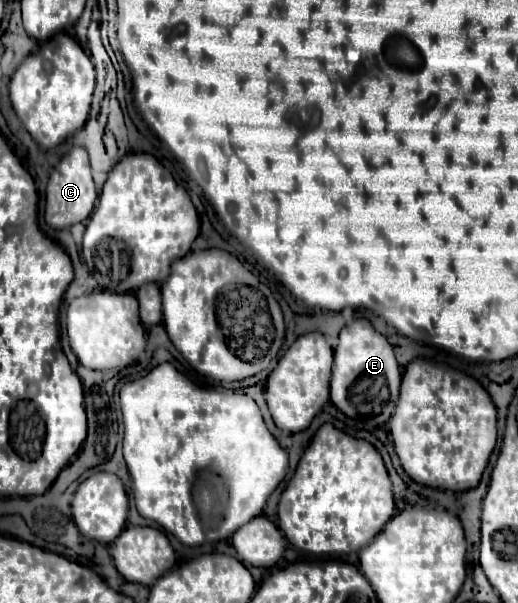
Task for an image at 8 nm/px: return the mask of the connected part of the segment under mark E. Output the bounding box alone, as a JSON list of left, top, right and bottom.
[331,318,401,420]

